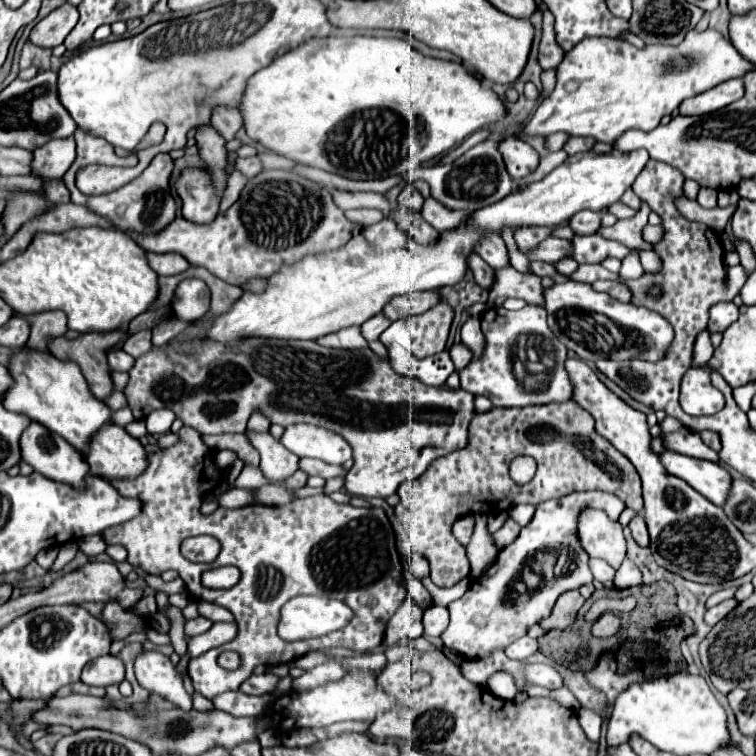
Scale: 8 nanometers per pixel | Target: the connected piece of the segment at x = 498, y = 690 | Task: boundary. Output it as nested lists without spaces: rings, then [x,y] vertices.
[[[496,673],[490,679],[488,685],[490,685],[488,687],[490,693],[496,695],[496,697],[500,697],[500,699],[514,699],[514,695],[518,693],[518,689],[514,685],[514,679],[510,675],[506,675],[506,673]]]

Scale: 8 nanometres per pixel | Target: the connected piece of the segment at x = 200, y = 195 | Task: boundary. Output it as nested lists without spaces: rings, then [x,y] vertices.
[[[186,169],[176,183],[182,199],[182,217],[192,223],[212,223],[218,215],[218,197],[204,169]]]

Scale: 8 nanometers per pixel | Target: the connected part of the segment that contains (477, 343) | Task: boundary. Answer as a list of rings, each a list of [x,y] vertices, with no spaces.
[[[470,317],[462,325],[462,345],[466,345],[472,351],[472,357],[480,357],[484,353],[484,333],[480,329],[480,317]]]

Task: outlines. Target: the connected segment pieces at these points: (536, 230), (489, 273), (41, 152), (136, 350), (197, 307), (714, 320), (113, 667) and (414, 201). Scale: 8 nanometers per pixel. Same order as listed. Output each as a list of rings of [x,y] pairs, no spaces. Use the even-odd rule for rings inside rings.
[[[524,227],[524,229],[514,231],[518,251],[522,251],[522,253],[536,249],[536,245],[540,245],[540,241],[548,239],[550,235],[552,235],[552,229],[548,229],[548,227]]]
[[[472,253],[472,255],[468,257],[468,265],[470,265],[472,273],[474,273],[476,283],[478,283],[480,287],[484,287],[484,289],[490,289],[496,271],[494,271],[480,255],[476,255],[476,253]]]
[[[66,137],[62,141],[48,141],[48,145],[34,151],[32,171],[42,177],[60,179],[72,161],[76,159],[76,143],[74,137]]]
[[[138,331],[136,335],[130,337],[130,341],[126,341],[122,345],[122,349],[128,355],[132,355],[134,359],[140,357],[140,355],[144,355],[144,353],[148,353],[152,349],[152,333],[150,331]]]
[[[184,279],[172,299],[174,315],[184,321],[200,319],[210,307],[210,289],[202,279]]]
[[[716,303],[710,309],[708,331],[710,333],[722,333],[736,319],[738,319],[738,307],[734,303]]]
[[[102,655],[82,669],[82,683],[86,685],[108,687],[112,683],[120,683],[122,679],[124,679],[124,663],[112,655]]]
[[[406,185],[404,191],[400,193],[398,201],[400,201],[402,205],[406,205],[408,209],[412,209],[412,211],[420,211],[420,207],[422,207],[422,203],[424,203],[420,191],[418,191],[414,185]]]

